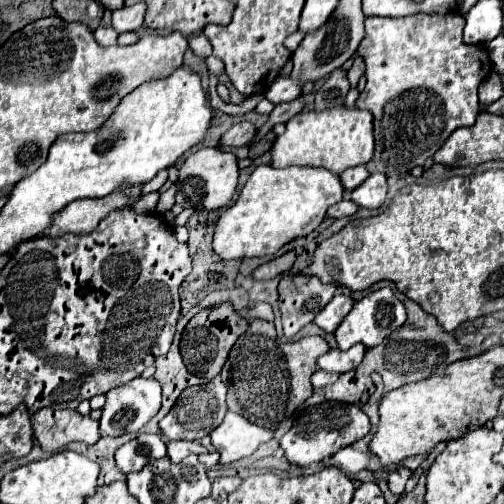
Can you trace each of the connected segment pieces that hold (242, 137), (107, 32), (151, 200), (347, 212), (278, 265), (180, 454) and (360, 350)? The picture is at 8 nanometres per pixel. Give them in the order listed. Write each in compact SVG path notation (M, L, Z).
M246 120L236 122L236 124L232 124L232 126L222 134L218 146L246 146L246 144L252 140L254 132L256 132L256 126L254 126L254 124L250 124L250 122L246 122Z
M108 10L104 12L104 18L102 18L100 26L96 28L94 38L96 38L96 42L98 42L100 46L112 46L112 44L116 44L118 34L112 32L112 26L110 26L110 12L108 12Z
M152 192L152 194L146 194L146 196L140 196L136 198L130 208L138 214L144 214L144 212L154 212L156 208L156 202L158 202L158 192Z
M344 198L342 202L338 202L338 204L334 204L332 208L328 208L328 216L330 218L342 218L342 216L352 216L354 212L358 210L358 206L352 202L352 200L348 200L348 198Z
M290 250L290 252L278 256L278 258L270 260L270 262L266 262L266 264L258 266L258 268L252 272L252 278L254 278L254 280L272 280L272 278L280 276L282 272L288 272L288 270L292 268L292 262L294 262L294 260L296 260L296 254Z
M168 442L168 458L172 464L182 462L182 458L186 458L188 454L202 454L206 448L200 442Z
M356 344L356 346L352 346L352 348L346 350L346 352L336 348L336 350L330 350L330 352L326 352L324 356L320 356L320 358L318 358L318 366L320 366L322 370L326 370L326 372L344 374L344 372L356 368L356 366L362 362L364 352L366 352L366 348L364 348L362 344Z

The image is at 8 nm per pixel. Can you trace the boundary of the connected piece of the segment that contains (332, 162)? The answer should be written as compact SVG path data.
M334 106L328 110L300 112L286 122L286 132L276 138L272 146L272 166L326 166L342 174L346 168L370 162L374 154L372 112L348 106Z

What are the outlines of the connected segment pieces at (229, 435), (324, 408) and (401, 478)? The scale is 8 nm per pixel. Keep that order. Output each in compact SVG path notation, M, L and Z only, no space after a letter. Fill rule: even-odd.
M228 412L224 422L212 430L212 446L220 452L220 464L230 464L250 456L260 444L274 436L272 430L250 424L244 416Z
M322 402L318 406L310 406L302 410L292 428L282 436L280 448L284 450L284 458L296 466L310 466L324 458L330 458L336 450L350 446L352 442L366 436L370 430L368 416L354 404L344 402Z
M398 468L396 472L392 472L390 476L388 476L388 488L390 488L390 492L394 494L394 496L400 496L402 492L404 492L404 486L406 486L406 480L410 478L410 470L408 468Z

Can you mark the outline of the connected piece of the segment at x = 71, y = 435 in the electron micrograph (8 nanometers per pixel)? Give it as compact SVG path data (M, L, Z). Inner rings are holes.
M42 408L32 414L32 422L34 436L48 454L62 450L70 442L96 444L100 440L98 422L80 412Z

